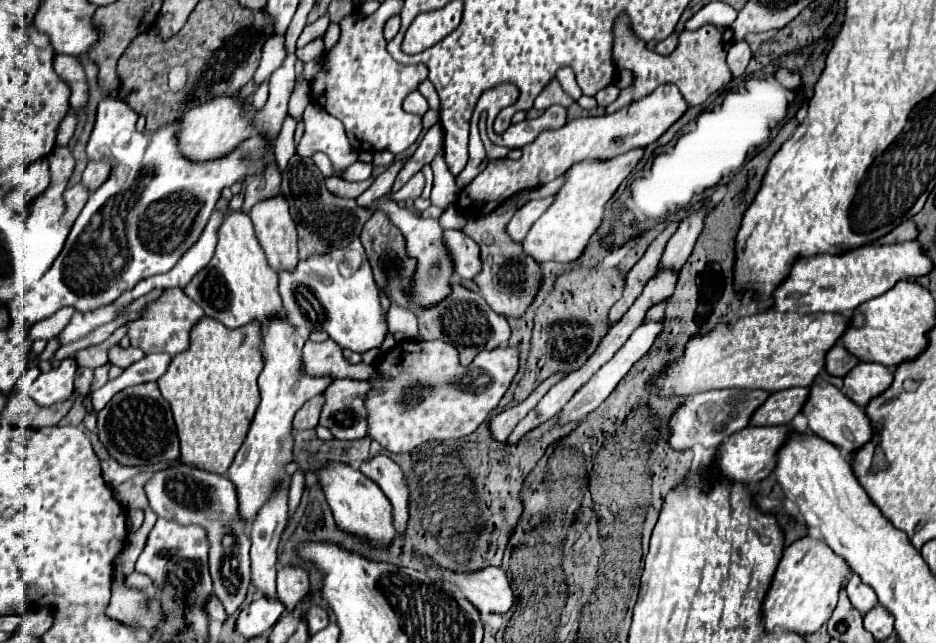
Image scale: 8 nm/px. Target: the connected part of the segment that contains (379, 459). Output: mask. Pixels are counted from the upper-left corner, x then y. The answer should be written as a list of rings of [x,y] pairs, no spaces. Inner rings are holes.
[[[377,455],[361,463],[361,473],[373,479],[393,505],[393,525],[397,531],[405,529],[407,523],[407,487],[401,469],[387,455]]]

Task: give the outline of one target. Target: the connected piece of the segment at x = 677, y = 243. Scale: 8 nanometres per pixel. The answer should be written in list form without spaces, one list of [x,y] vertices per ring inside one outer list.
[[[707,209],[699,211],[699,213],[693,213],[691,217],[681,221],[679,229],[675,231],[675,235],[665,245],[665,251],[661,255],[657,271],[665,271],[665,269],[671,269],[675,273],[681,271],[681,267],[685,265],[685,261],[689,259],[689,255],[693,251],[697,235],[701,233],[705,215],[707,215]]]

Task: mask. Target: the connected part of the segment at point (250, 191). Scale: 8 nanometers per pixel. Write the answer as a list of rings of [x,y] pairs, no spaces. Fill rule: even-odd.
[[[271,161],[265,171],[257,177],[253,177],[249,181],[249,187],[245,187],[245,203],[243,203],[243,211],[247,213],[249,207],[253,207],[253,203],[257,203],[259,199],[267,199],[269,195],[277,195],[279,193],[279,183],[281,183],[281,173],[275,161]]]

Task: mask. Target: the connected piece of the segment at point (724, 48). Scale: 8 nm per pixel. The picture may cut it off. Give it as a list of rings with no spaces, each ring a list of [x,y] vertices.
[[[621,15],[615,23],[615,43],[612,56],[619,69],[633,71],[635,81],[631,87],[621,89],[619,97],[611,105],[605,107],[607,113],[615,113],[617,109],[621,109],[633,101],[647,97],[651,91],[655,91],[659,85],[665,85],[665,83],[675,83],[679,87],[683,99],[687,101],[687,105],[695,107],[695,105],[701,105],[711,93],[719,91],[721,87],[725,87],[731,81],[731,71],[727,69],[727,63],[725,63],[725,55],[733,43],[731,29],[713,27],[713,25],[705,25],[699,31],[685,29],[679,33],[679,45],[675,47],[675,51],[671,55],[659,55],[659,53],[647,51],[645,43],[631,35],[627,23],[629,23],[629,19],[625,15]]]

